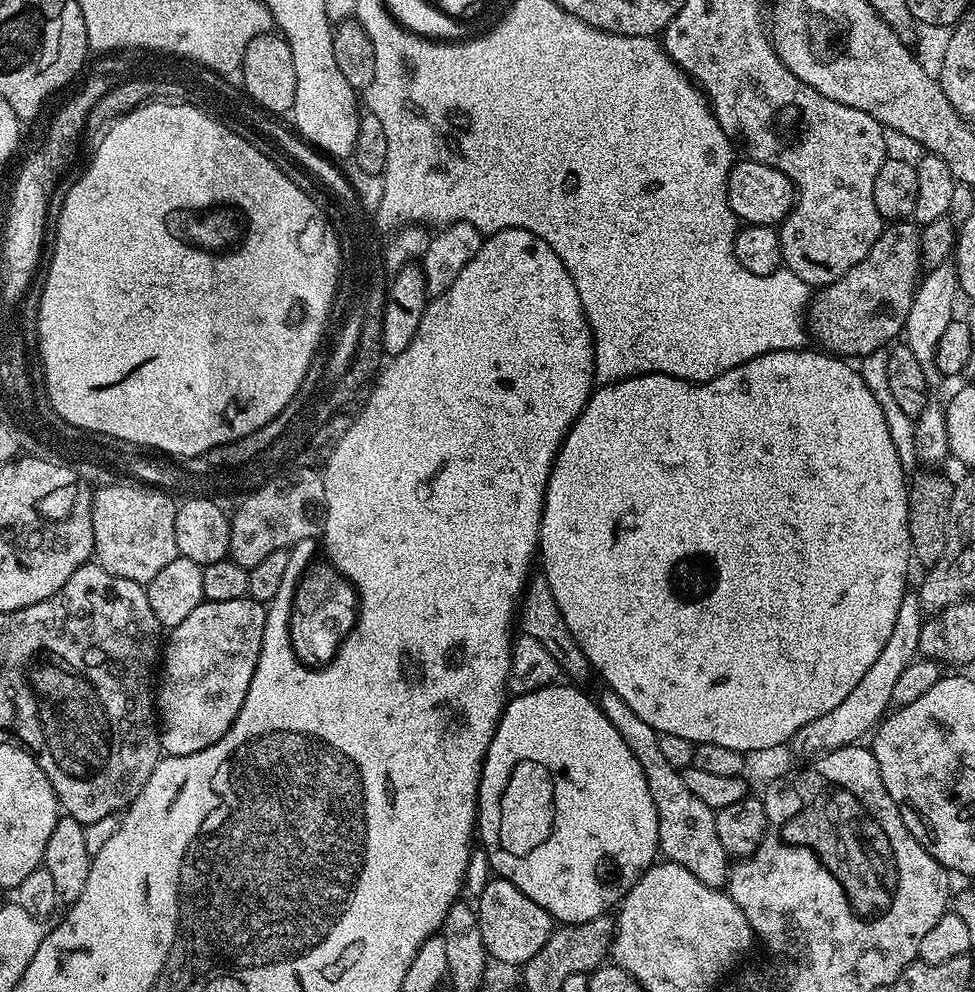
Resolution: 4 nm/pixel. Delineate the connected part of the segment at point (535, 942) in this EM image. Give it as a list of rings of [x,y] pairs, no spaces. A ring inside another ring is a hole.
[[[489,879],[474,904],[478,926],[482,926],[482,942],[486,946],[489,957],[500,964],[516,964],[522,966],[546,942],[554,931],[554,921],[550,913],[542,910],[538,902],[526,898],[523,887],[509,880]]]

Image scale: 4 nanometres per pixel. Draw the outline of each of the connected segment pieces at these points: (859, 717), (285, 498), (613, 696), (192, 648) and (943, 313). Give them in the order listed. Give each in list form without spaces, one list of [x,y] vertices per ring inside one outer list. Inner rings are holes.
[[[906,592],[903,596],[902,602],[899,604],[898,615],[895,618],[893,633],[886,640],[886,645],[882,648],[882,653],[878,654],[878,659],[866,670],[866,675],[850,690],[850,694],[846,696],[827,714],[822,714],[814,720],[808,722],[806,726],[802,726],[796,731],[792,739],[789,740],[789,747],[798,756],[808,756],[812,758],[821,755],[825,752],[832,752],[834,749],[844,748],[848,744],[857,743],[861,741],[866,732],[871,733],[873,728],[883,719],[883,716],[889,711],[892,704],[893,692],[895,683],[898,682],[898,677],[905,670],[906,666],[915,660],[919,653],[921,626],[924,621],[924,611],[920,604],[920,597],[917,593]]]
[[[305,471],[289,479],[282,479],[279,483],[272,483],[260,495],[248,500],[244,508],[241,508],[236,525],[230,531],[230,559],[238,562],[238,566],[250,569],[258,566],[258,562],[263,562],[269,554],[274,554],[274,550],[291,550],[303,545],[303,540],[310,539],[315,532],[317,535],[317,521],[316,524],[312,521],[308,511],[320,504],[317,499],[319,494],[320,480],[312,472]]]
[[[601,687],[598,703],[606,718],[614,722],[616,729],[622,734],[626,746],[638,758],[642,770],[646,774],[646,786],[650,786],[650,798],[654,798],[658,810],[658,838],[659,851],[664,852],[671,863],[682,866],[698,878],[706,886],[720,890],[727,885],[730,871],[730,857],[726,850],[722,850],[722,842],[718,838],[716,829],[716,814],[713,808],[701,802],[682,782],[679,768],[670,766],[662,754],[660,733],[655,732],[650,722],[642,722],[626,702],[622,702],[620,695],[613,688]]]
[[[251,598],[235,600],[234,602],[210,602],[205,600],[198,606],[198,610],[193,610],[189,616],[182,622],[178,622],[177,628],[171,629],[167,633],[166,643],[162,648],[162,672],[164,668],[164,681],[159,681],[158,695],[155,697],[154,704],[162,713],[162,748],[168,754],[187,754],[189,752],[200,752],[206,744],[218,742],[219,736],[226,734],[228,725],[234,722],[236,709],[244,701],[244,693],[250,686],[252,669],[258,662],[262,636],[260,629],[262,627],[262,606],[259,602]]]
[[[948,247],[948,252],[942,257],[943,262],[929,269],[925,278],[923,275],[916,287],[915,296],[911,300],[910,313],[907,315],[902,333],[904,343],[913,351],[914,358],[922,367],[922,372],[930,386],[936,386],[938,382],[941,383],[942,377],[936,364],[938,341],[942,338],[943,331],[956,316],[954,302],[959,293],[959,280],[956,274],[956,265],[952,261],[954,255],[955,248]]]

